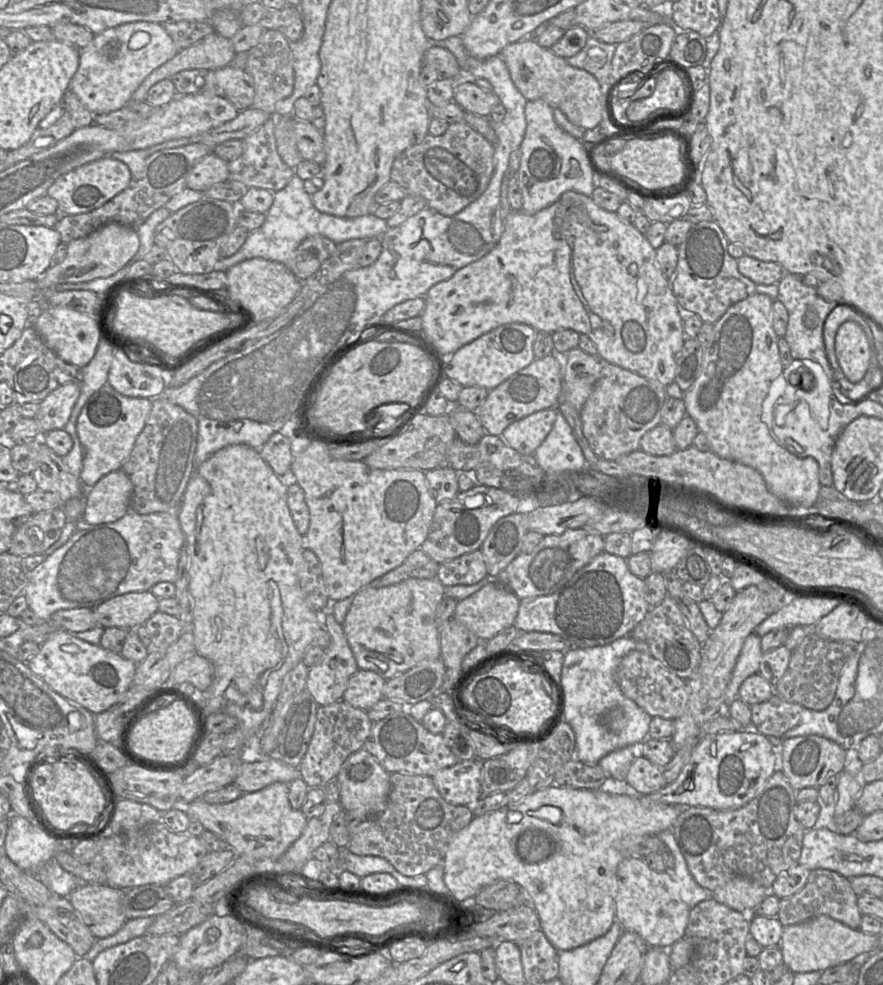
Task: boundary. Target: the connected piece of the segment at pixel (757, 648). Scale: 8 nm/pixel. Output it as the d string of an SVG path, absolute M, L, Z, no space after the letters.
M753 632L745 640L734 667L725 693L725 711L738 698L739 688L742 683L748 677L759 672L762 655L761 637Z

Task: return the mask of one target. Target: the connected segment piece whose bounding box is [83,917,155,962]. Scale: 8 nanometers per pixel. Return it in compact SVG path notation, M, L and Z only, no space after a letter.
M139 917L127 920L115 934L96 939L92 947L83 957L93 962L96 956L103 950L126 943L136 937L144 935L154 920L154 917Z

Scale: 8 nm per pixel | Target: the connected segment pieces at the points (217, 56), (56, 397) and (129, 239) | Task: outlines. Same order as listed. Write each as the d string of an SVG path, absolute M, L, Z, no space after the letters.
M212 33L180 50L173 58L149 74L131 96L131 101L145 101L148 90L176 73L191 69L213 70L234 62L235 51L230 39Z
M80 379L57 387L40 402L35 415L42 435L55 429L63 429L81 391Z
M110 222L90 234L72 240L67 245L64 260L47 269L36 281L41 288L56 288L65 283L87 282L109 277L121 270L139 249L140 241L136 231L127 225Z

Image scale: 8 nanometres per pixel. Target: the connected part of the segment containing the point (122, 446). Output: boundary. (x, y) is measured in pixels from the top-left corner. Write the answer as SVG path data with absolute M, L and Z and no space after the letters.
M106 383L85 403L77 419L77 433L83 448L80 481L84 488L93 487L108 473L121 469L142 432L153 400L124 396Z

